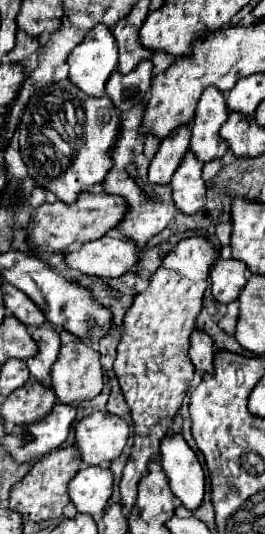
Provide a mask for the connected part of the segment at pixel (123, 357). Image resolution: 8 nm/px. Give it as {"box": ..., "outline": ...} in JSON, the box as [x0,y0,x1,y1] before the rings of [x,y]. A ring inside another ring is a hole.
{"box":[114,236,216,516],"outline":[[[194,236],[194,238],[186,238],[182,242],[176,244],[176,248],[164,258],[162,266],[156,270],[156,274],[150,278],[150,286],[136,294],[130,310],[124,316],[124,324],[122,324],[122,338],[118,342],[118,356],[114,360],[114,372],[116,378],[120,382],[124,400],[130,408],[130,414],[134,412],[136,424],[134,424],[134,446],[132,446],[132,454],[124,466],[124,476],[120,480],[120,496],[122,496],[122,512],[124,516],[130,516],[134,504],[136,504],[136,484],[140,482],[142,476],[146,476],[148,472],[148,464],[158,458],[160,454],[160,442],[162,438],[168,434],[170,424],[174,420],[170,420],[170,416],[176,418],[176,414],[180,412],[178,404],[182,406],[182,400],[186,396],[186,390],[190,388],[190,382],[194,378],[194,364],[190,364],[188,358],[188,338],[192,334],[192,330],[196,328],[196,316],[202,308],[202,296],[204,290],[208,286],[208,272],[212,268],[212,264],[216,262],[216,248],[204,240],[202,236]],[[146,418],[148,424],[142,424],[140,420]]]}

